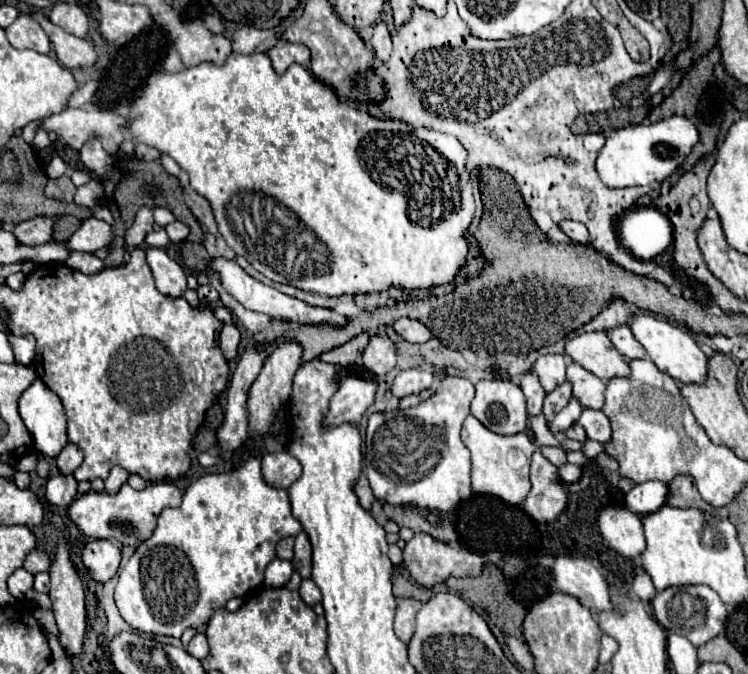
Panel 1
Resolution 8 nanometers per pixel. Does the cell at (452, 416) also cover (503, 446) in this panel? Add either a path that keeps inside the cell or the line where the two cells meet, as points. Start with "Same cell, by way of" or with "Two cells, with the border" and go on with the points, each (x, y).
Two cells, with the border (470, 414), (463, 421), (460, 436), (463, 440), (463, 443), (467, 446), (467, 449), (469, 449), (469, 451), (471, 452), (471, 481), (474, 492)

